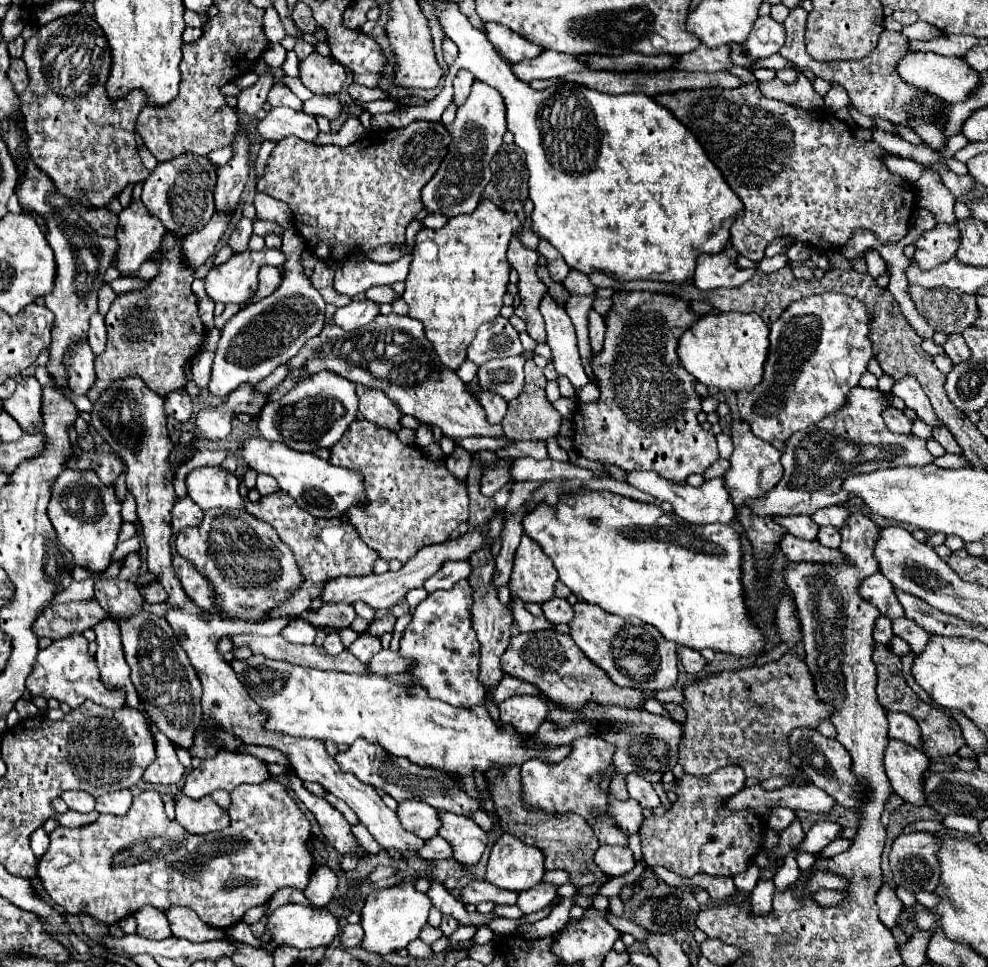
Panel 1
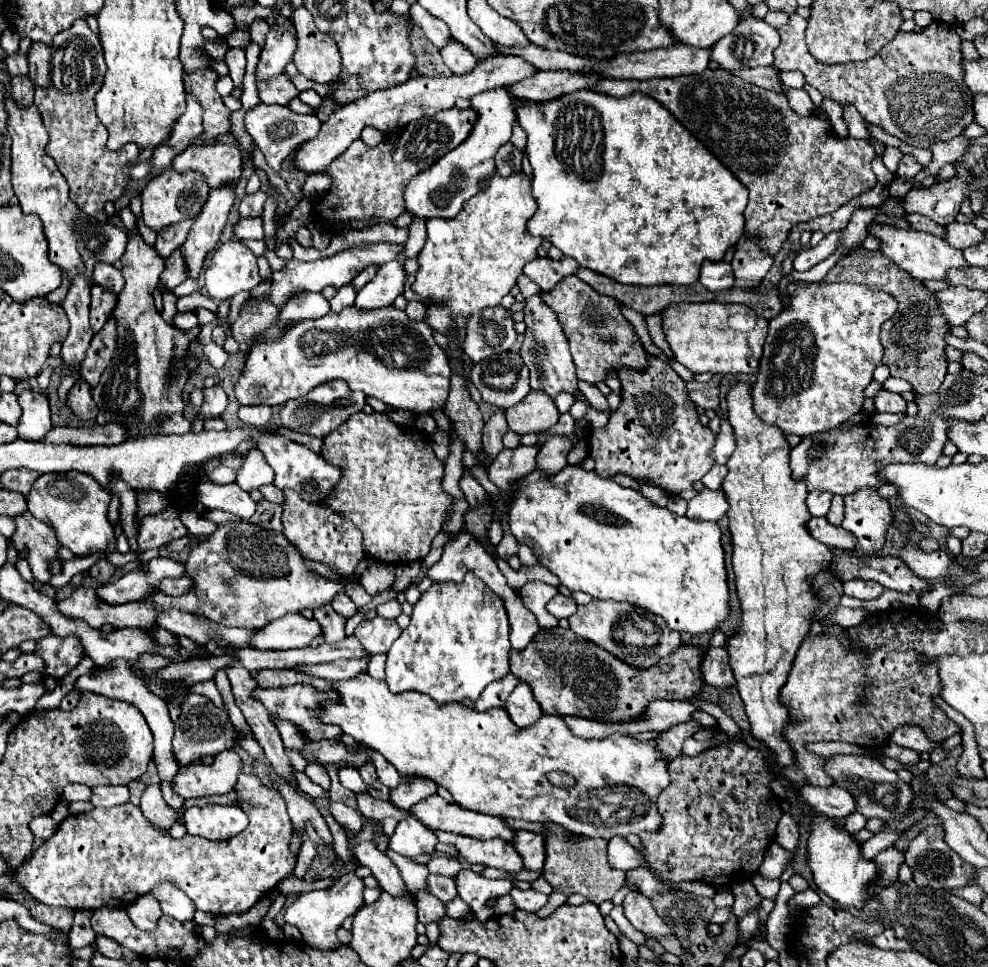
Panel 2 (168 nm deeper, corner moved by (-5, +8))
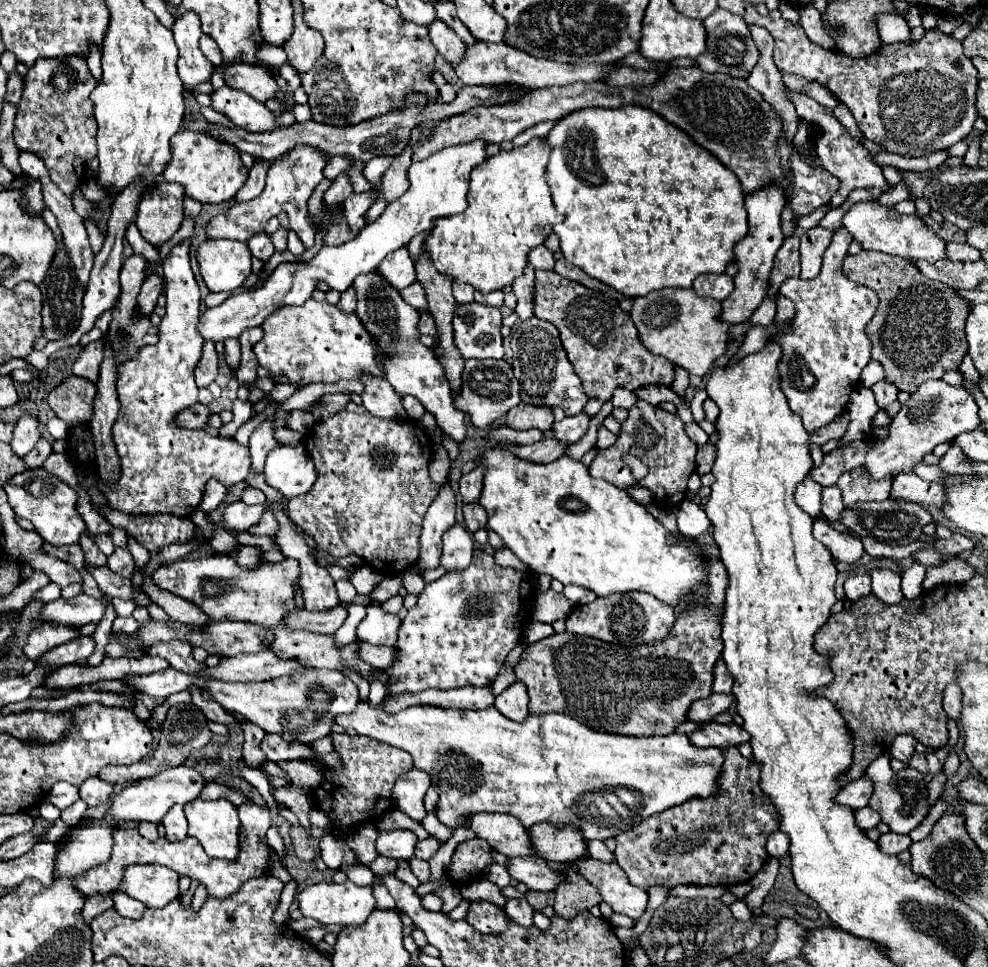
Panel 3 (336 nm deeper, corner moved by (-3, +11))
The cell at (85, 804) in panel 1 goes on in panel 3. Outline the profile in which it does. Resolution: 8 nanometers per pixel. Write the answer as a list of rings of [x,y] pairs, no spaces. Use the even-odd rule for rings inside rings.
[[[56,782],[56,784],[52,786],[52,790],[50,790],[48,800],[50,800],[56,808],[64,810],[64,808],[68,808],[70,804],[74,804],[76,800],[80,800],[80,792],[78,792],[76,786],[72,786],[72,784],[68,784],[68,782]]]

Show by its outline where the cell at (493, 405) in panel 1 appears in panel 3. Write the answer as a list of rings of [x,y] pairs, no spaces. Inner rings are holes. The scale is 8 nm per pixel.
[[[478,462],[476,468],[460,478],[460,494],[462,502],[476,502],[482,492],[482,478],[484,478],[484,462]]]

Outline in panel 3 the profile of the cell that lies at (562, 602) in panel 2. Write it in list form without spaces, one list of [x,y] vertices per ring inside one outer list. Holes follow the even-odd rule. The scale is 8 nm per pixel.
[[[546,590],[536,596],[534,608],[532,608],[532,620],[552,624],[560,618],[566,618],[570,612],[572,612],[572,602],[564,594]]]

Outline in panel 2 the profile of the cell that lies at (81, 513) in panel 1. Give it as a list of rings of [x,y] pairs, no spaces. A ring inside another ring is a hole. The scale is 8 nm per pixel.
[[[66,471],[58,475],[44,473],[26,495],[28,511],[42,523],[48,523],[54,529],[56,539],[78,557],[88,555],[92,549],[104,551],[108,541],[114,537],[114,527],[106,517],[110,499],[112,495],[106,487],[98,485],[90,475],[80,471]]]

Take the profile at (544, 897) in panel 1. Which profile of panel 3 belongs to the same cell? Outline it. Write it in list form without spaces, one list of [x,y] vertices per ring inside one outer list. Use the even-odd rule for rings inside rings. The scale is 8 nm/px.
[[[510,898],[504,906],[504,912],[516,920],[516,924],[524,924],[524,926],[532,926],[532,906],[528,904],[528,900],[516,900],[516,898]]]

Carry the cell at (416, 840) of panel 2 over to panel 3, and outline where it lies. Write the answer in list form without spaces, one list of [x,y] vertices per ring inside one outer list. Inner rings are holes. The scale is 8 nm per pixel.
[[[382,830],[376,840],[376,850],[388,858],[412,858],[418,836],[412,830]]]

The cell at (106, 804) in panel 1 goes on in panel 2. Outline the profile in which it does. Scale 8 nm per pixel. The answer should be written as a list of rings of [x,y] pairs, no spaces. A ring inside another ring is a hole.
[[[102,785],[102,787],[92,787],[92,797],[90,803],[94,807],[114,807],[120,803],[126,803],[130,797],[128,787],[124,785]]]

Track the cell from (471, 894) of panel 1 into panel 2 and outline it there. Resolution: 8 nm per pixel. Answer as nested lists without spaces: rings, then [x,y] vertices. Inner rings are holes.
[[[428,875],[426,879],[428,883],[428,891],[438,891],[438,897],[446,903],[450,899],[454,899],[456,893],[456,883],[450,877],[440,877],[440,875]]]

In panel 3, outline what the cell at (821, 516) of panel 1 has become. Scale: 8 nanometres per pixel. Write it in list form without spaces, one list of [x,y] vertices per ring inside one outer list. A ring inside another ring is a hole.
[[[806,476],[798,484],[798,488],[796,488],[796,502],[812,518],[820,518],[822,516],[822,510],[820,510],[820,504],[822,504],[822,486]]]

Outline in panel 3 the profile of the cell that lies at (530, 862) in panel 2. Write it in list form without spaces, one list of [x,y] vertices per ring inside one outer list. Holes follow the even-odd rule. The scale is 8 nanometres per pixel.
[[[536,824],[528,828],[534,854],[542,860],[574,862],[586,854],[586,842],[576,828],[560,828],[552,824]]]

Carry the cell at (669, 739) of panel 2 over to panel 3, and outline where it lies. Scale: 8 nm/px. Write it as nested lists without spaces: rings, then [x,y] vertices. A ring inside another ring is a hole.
[[[704,722],[698,726],[698,730],[688,734],[690,742],[696,748],[724,748],[724,746],[738,746],[742,742],[748,742],[748,734],[744,728],[736,724],[718,724],[718,722]]]

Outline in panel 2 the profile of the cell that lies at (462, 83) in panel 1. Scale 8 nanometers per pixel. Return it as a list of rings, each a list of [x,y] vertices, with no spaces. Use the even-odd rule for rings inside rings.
[[[450,39],[442,49],[440,49],[440,55],[444,59],[444,63],[448,65],[448,69],[454,73],[454,75],[466,75],[470,73],[478,59],[474,59],[474,55],[462,47],[462,43],[458,43],[456,39]]]

